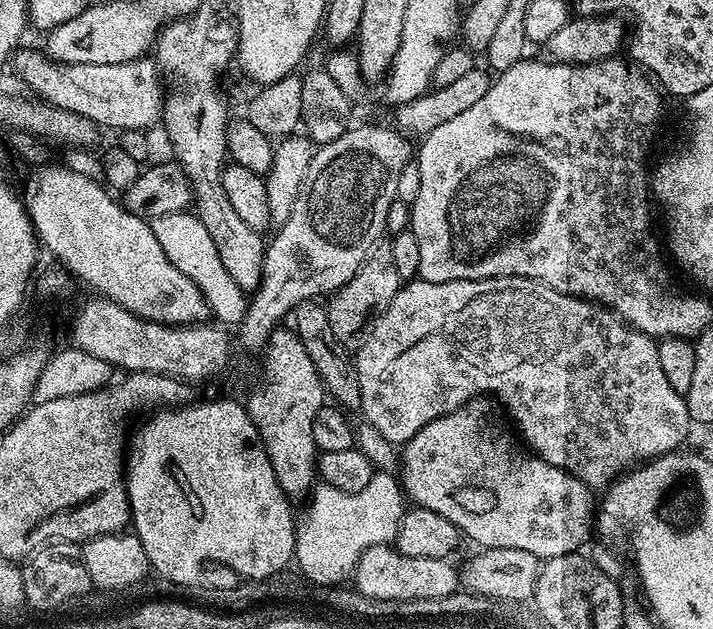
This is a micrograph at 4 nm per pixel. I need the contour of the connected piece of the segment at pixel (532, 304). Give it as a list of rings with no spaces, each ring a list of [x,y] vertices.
[[[495,276],[485,280],[451,280],[439,284],[413,278],[401,287],[388,308],[375,317],[371,330],[372,333],[363,337],[363,344],[354,352],[356,377],[360,387],[358,408],[359,411],[364,411],[363,419],[370,426],[374,426],[382,434],[382,438],[386,438],[391,444],[397,446],[402,446],[407,440],[414,438],[414,434],[418,434],[422,426],[434,422],[434,418],[449,416],[468,401],[487,394],[497,401],[500,399],[508,407],[513,422],[520,427],[519,435],[522,440],[524,435],[523,443],[535,455],[550,462],[550,466],[558,466],[569,472],[571,476],[577,476],[589,488],[604,490],[613,480],[619,480],[625,472],[637,467],[641,462],[654,460],[658,456],[666,455],[667,452],[677,451],[683,445],[680,443],[687,438],[688,431],[693,431],[694,428],[688,413],[686,397],[678,394],[674,386],[670,386],[666,373],[658,363],[657,341],[653,337],[642,334],[636,328],[625,324],[611,308],[584,300],[580,296],[562,294],[546,286],[541,280],[531,280],[525,276]]]

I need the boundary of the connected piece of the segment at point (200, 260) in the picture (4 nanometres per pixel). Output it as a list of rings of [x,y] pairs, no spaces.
[[[191,211],[175,212],[176,218],[176,256],[168,259],[190,282],[198,286],[198,290],[203,294],[204,301],[208,303],[211,315],[221,325],[239,325],[244,318],[244,313],[248,311],[249,301],[245,293],[241,292],[240,287],[226,274],[226,266],[222,266],[222,258],[218,258],[218,250],[214,242],[210,242],[210,234],[206,234],[206,226]]]

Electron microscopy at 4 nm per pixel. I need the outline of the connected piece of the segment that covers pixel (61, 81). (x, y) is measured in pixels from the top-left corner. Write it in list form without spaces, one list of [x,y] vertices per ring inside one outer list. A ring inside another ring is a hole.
[[[24,46],[15,53],[15,64],[21,82],[28,84],[29,93],[55,109],[70,110],[74,114],[82,114],[82,118],[90,118],[90,122],[101,129],[120,128],[124,132],[140,132],[151,124],[161,123],[166,92],[160,85],[162,72],[155,59],[141,58],[109,64],[60,64],[57,60],[51,60],[41,49],[39,52],[36,48]]]

